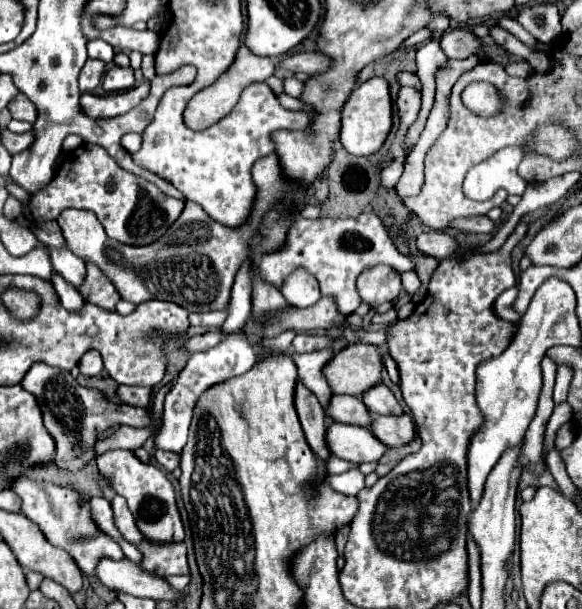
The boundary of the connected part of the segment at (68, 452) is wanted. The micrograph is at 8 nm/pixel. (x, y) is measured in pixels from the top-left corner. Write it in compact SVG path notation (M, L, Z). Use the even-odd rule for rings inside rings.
M32 365L30 373L22 379L22 387L36 395L38 405L44 415L44 425L56 441L56 463L72 471L82 469L94 457L94 443L100 433L112 425L130 425L130 427L152 427L160 429L160 419L152 419L152 409L146 407L128 407L118 403L108 403L104 395L96 389L80 387L78 381L62 369L48 365Z

